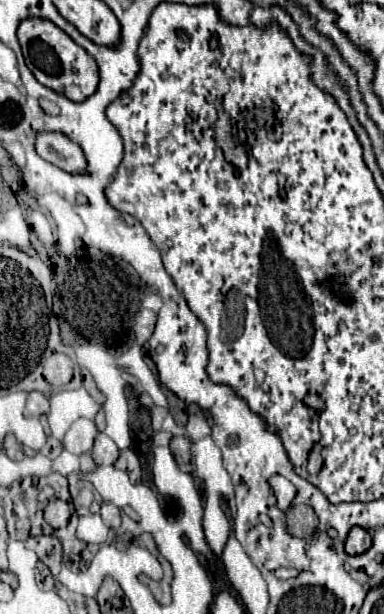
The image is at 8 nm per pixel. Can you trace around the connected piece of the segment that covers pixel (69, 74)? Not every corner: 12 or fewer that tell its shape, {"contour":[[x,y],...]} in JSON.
{"contour":[[46,18],[18,42],[36,80],[74,102],[96,92],[98,66]]}

